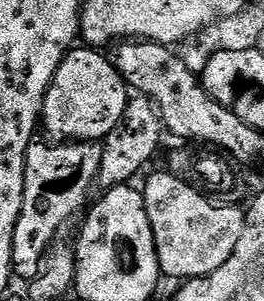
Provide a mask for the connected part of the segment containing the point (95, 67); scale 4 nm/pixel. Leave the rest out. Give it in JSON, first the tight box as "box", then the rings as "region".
{"box":[41,46,130,142],"region":[[[77,46],[63,58],[47,90],[41,124],[57,142],[101,142],[121,124],[130,99],[130,89],[112,59],[96,48]]]}

